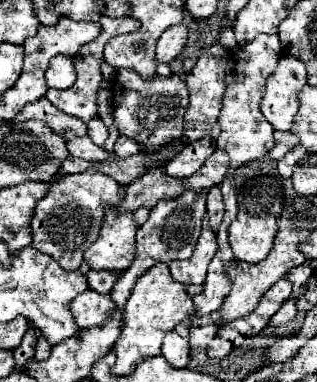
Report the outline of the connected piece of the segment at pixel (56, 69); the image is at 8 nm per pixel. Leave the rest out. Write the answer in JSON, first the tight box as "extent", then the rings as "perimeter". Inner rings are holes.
{"extent":[45,57,75,89],"perimeter":[[[53,57],[49,61],[49,69],[45,73],[49,87],[53,89],[69,89],[75,83],[75,67],[69,57]]]}

